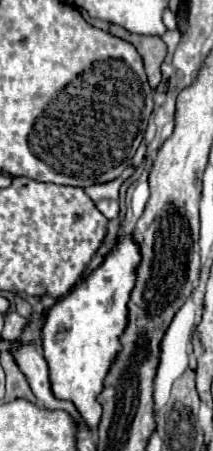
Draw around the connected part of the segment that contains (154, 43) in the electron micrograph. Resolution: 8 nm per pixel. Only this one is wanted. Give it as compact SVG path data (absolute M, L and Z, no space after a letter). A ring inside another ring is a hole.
M109 26L109 32L121 40L127 40L129 44L133 44L137 48L137 52L143 56L145 62L145 70L147 70L147 78L151 88L157 88L157 84L161 82L161 62L167 56L167 46L159 36L139 36L139 34L131 34L121 26Z

